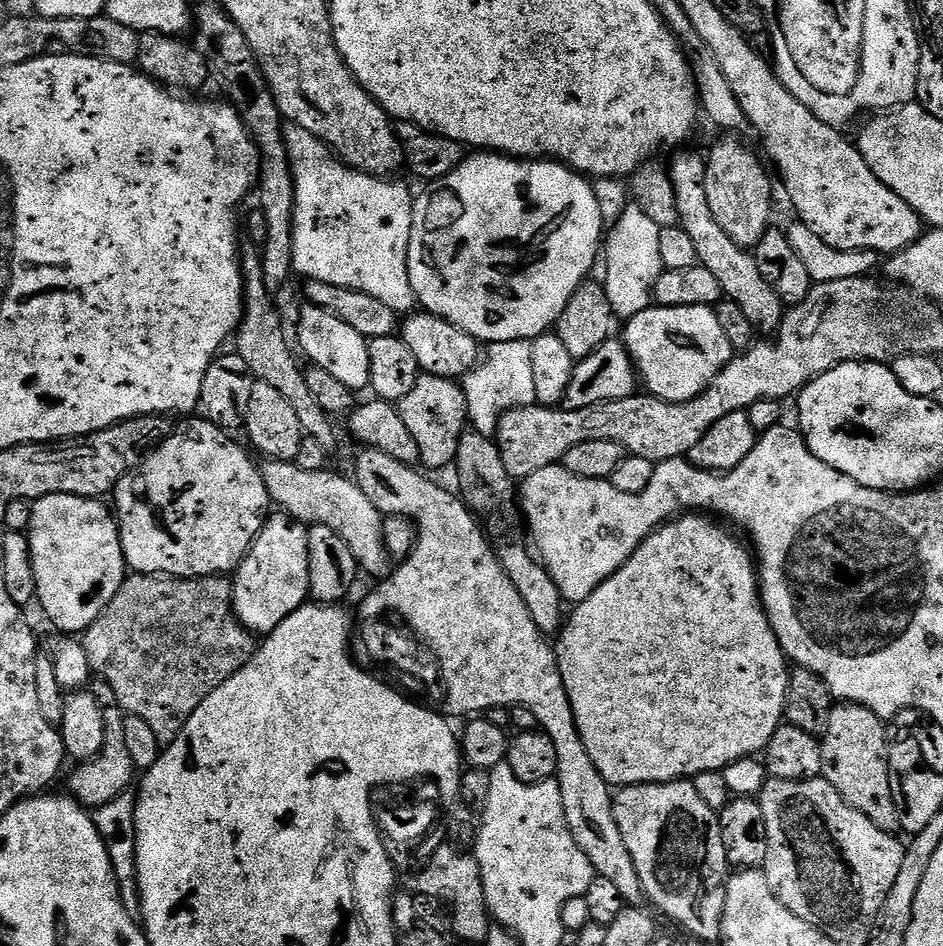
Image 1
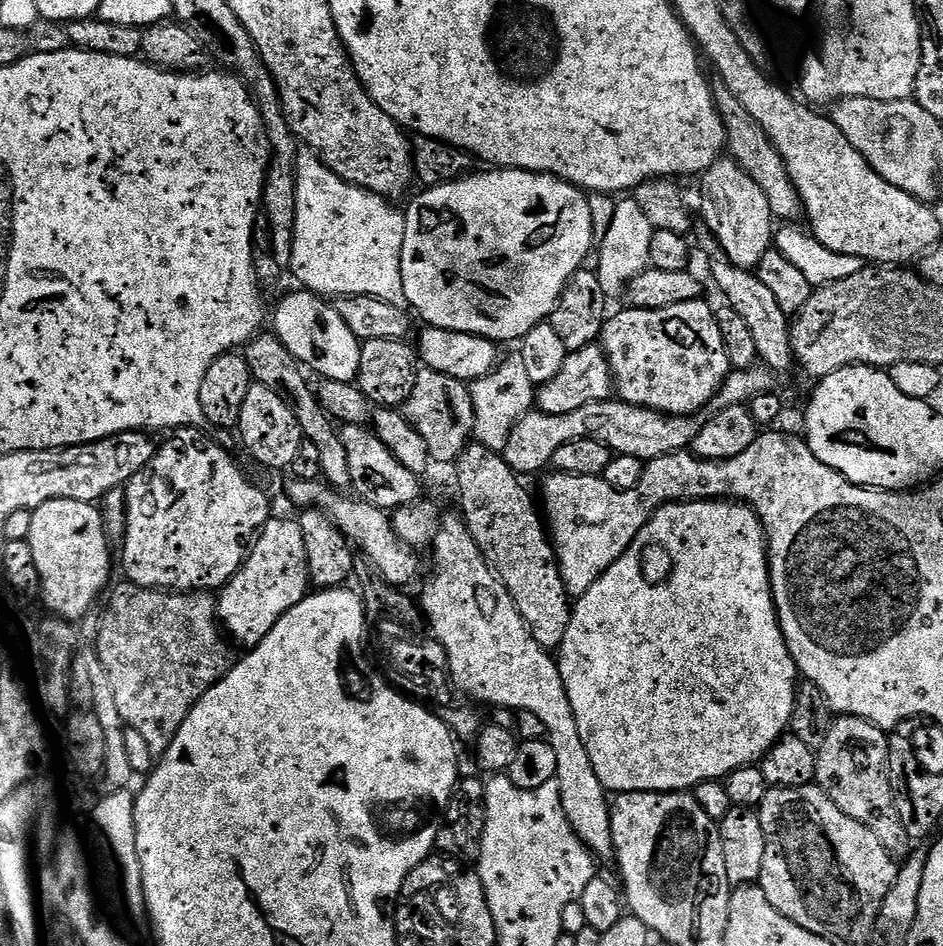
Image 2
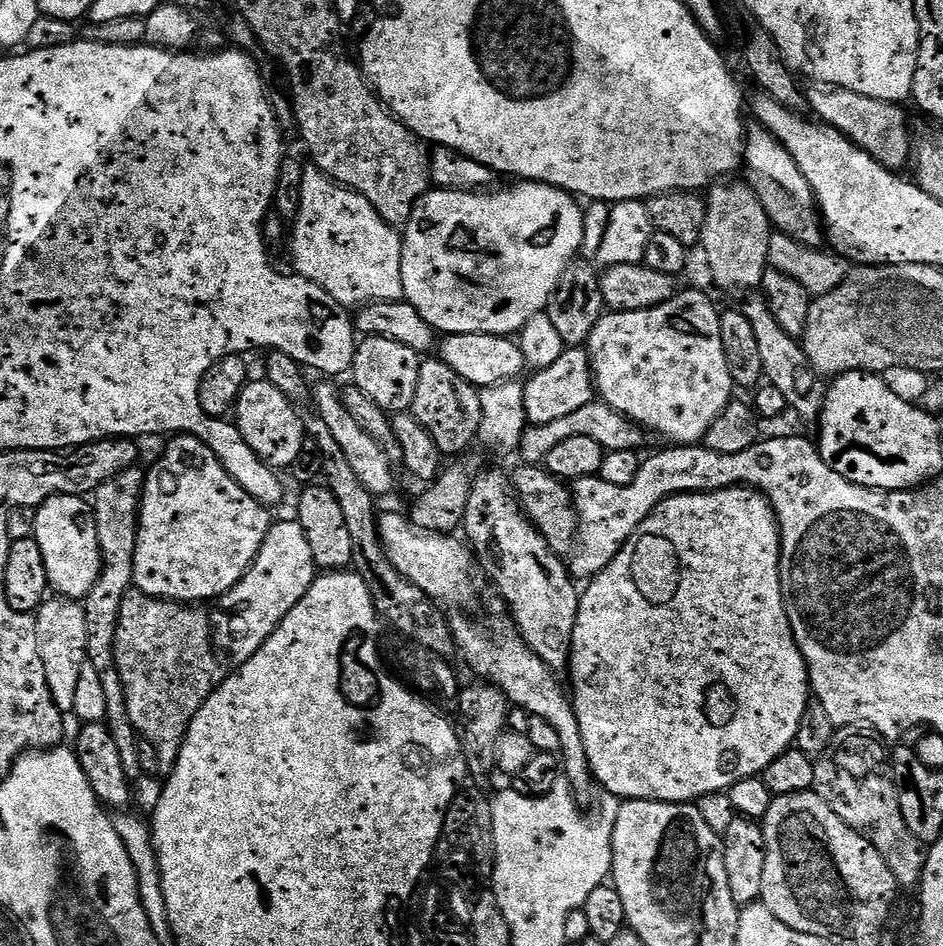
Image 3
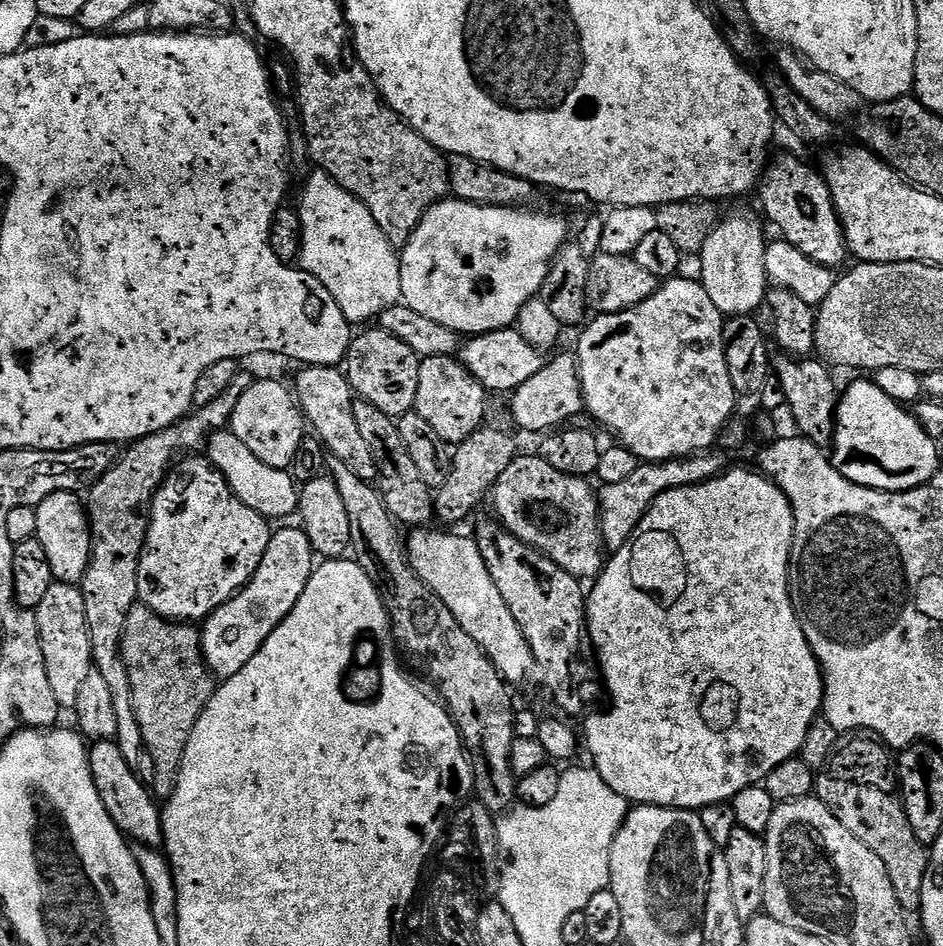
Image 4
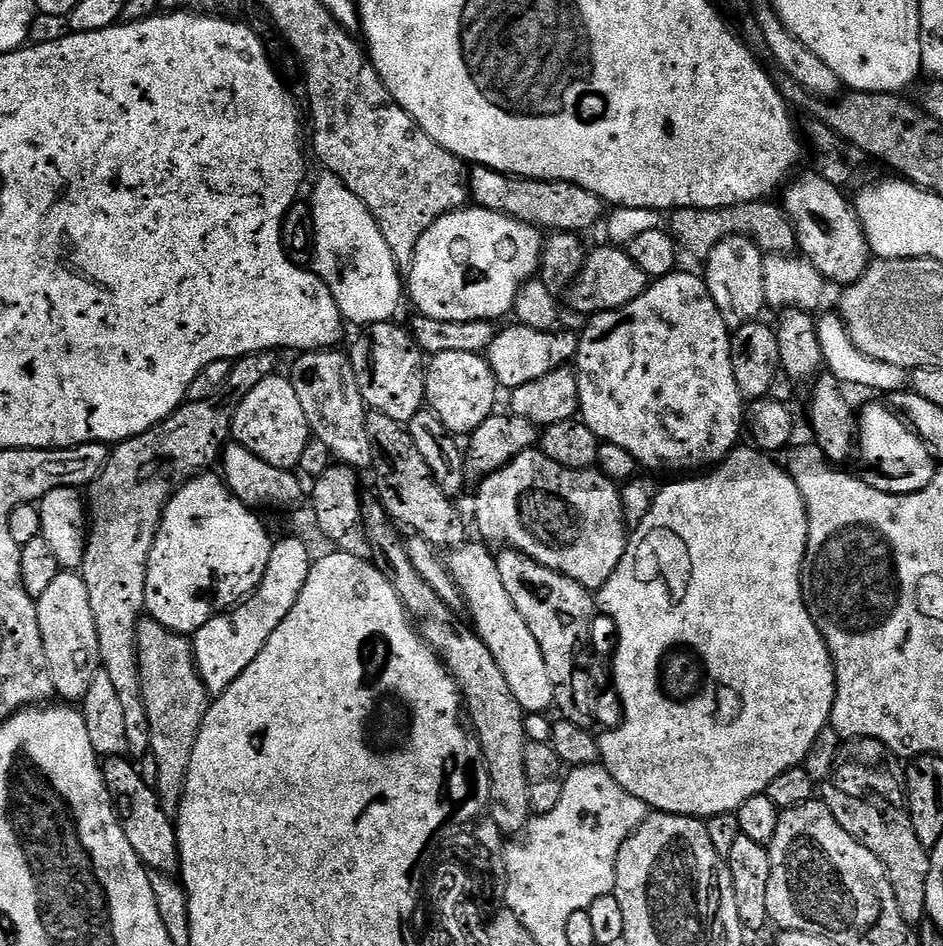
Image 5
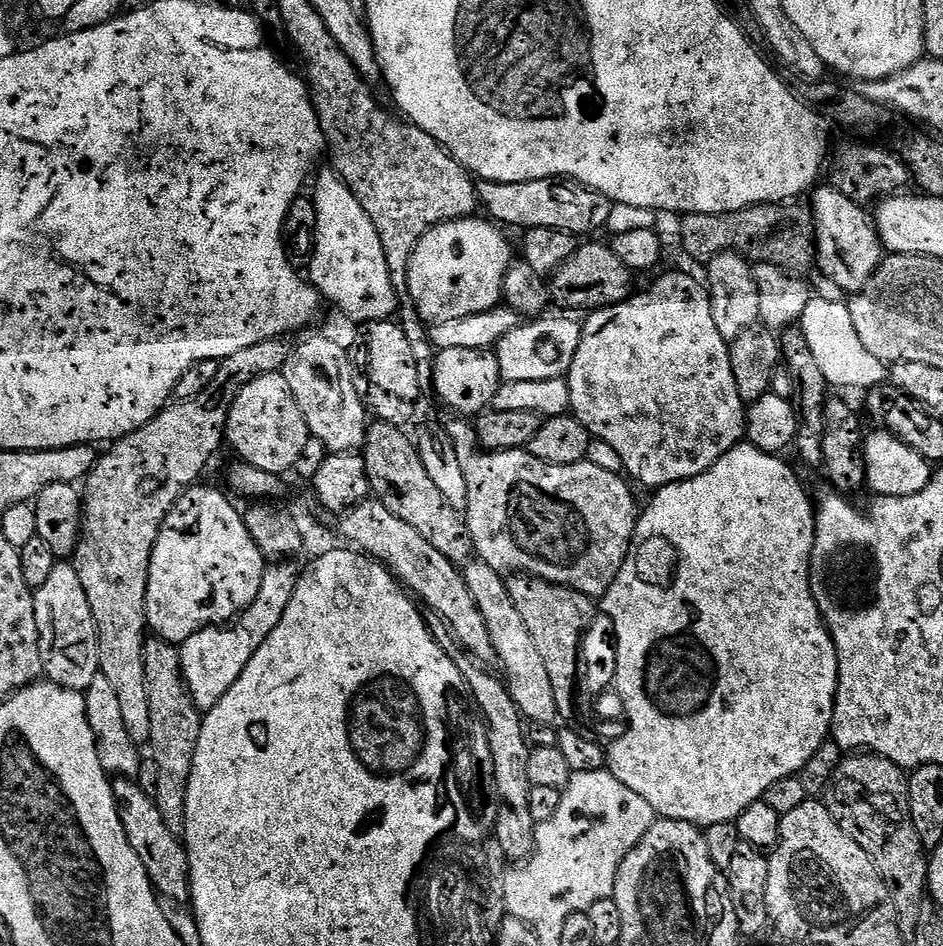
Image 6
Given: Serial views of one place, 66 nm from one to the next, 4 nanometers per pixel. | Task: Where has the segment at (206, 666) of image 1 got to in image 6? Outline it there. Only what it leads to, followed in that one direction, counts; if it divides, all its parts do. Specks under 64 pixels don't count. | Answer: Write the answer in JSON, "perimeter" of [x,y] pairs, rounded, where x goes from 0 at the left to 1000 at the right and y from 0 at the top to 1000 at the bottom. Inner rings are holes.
{"perimeter":[[[161,674],[154,680],[155,723],[159,734],[159,788],[160,802],[170,812],[168,835],[163,845],[171,857],[176,877],[194,883],[197,865],[197,836],[200,835],[199,819],[206,810],[206,793],[210,793],[210,776],[214,760],[213,749],[204,741],[191,703],[191,686],[178,677]]]}

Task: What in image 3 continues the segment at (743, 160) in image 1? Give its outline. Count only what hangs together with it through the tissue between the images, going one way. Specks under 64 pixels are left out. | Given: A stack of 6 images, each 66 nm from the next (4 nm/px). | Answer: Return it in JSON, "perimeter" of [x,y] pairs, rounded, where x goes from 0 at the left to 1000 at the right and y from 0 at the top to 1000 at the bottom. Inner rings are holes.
{"perimeter":[[[760,192],[750,200],[742,258],[751,274],[755,296],[761,303],[805,305],[817,282],[814,265],[821,242],[799,200],[789,192],[772,193],[776,192]]]}

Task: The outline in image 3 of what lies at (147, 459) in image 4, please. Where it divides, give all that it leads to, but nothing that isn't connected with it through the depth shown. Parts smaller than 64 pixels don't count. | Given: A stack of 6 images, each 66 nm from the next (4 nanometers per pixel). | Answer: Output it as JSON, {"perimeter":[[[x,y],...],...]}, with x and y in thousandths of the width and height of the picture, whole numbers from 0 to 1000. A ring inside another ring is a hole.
{"perimeter":[[[147,494],[136,495],[131,499],[126,499],[121,505],[117,505],[108,514],[104,514],[97,525],[98,541],[102,544],[102,555],[104,556],[104,571],[106,573],[106,585],[110,591],[110,599],[106,603],[104,615],[95,624],[95,628],[89,631],[89,648],[91,649],[91,687],[93,688],[93,701],[98,702],[105,709],[108,717],[108,725],[111,728],[113,762],[112,765],[124,782],[130,810],[138,825],[144,825],[148,818],[148,799],[143,784],[138,781],[143,779],[144,773],[136,761],[134,751],[131,726],[129,717],[123,707],[121,700],[121,670],[125,666],[125,649],[129,645],[129,632],[134,632],[136,626],[141,625],[142,618],[140,608],[142,607],[142,586],[144,585],[144,574],[146,573],[146,556],[148,555],[148,527],[153,521],[154,500]]]}

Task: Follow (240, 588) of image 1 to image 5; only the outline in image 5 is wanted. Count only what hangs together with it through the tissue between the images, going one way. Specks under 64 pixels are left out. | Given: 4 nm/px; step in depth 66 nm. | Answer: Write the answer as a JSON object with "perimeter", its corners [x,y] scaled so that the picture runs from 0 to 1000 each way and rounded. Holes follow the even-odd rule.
{"perimeter":[[[310,567],[302,571],[294,570],[288,577],[282,607],[267,629],[262,634],[256,634],[249,643],[218,658],[218,662],[206,670],[204,690],[208,697],[208,707],[226,737],[240,730],[259,711],[261,704],[265,704],[274,691],[278,691],[278,683],[286,679],[286,670],[291,670],[291,666],[299,662],[299,653],[312,645],[312,636],[316,636],[316,628],[320,628],[320,619],[324,619],[332,595],[333,588],[327,585],[320,572]]]}

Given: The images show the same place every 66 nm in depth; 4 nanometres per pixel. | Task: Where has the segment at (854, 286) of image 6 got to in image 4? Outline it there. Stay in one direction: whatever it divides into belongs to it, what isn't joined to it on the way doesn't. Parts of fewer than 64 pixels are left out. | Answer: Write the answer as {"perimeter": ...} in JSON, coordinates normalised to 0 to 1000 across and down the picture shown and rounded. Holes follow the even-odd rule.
{"perimeter":[[[823,165],[818,166],[817,172],[811,177],[810,185],[806,187],[804,204],[806,203],[806,216],[810,219],[810,224],[814,227],[813,236],[824,241],[826,248],[838,260],[850,264],[855,273],[863,273],[872,281],[883,285],[890,284],[890,279],[895,274],[900,274],[901,267],[899,257],[895,255],[895,241],[891,238],[891,232],[887,225],[887,219],[882,212],[882,202],[873,185],[865,182],[857,173],[852,173],[844,165]]]}

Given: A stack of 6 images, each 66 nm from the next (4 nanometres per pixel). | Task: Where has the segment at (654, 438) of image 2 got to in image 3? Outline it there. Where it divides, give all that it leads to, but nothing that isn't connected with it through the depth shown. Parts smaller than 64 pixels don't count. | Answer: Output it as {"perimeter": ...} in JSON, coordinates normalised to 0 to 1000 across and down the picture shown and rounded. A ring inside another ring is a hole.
{"perimeter":[[[629,425],[617,429],[617,433],[609,433],[609,438],[600,438],[600,442],[592,442],[587,446],[565,448],[556,453],[554,467],[549,475],[555,489],[560,493],[572,492],[592,471],[592,467],[600,467],[600,463],[630,463],[645,478],[651,476],[668,476],[673,478],[682,475],[684,453],[672,444],[667,444],[655,433],[639,425]]]}

